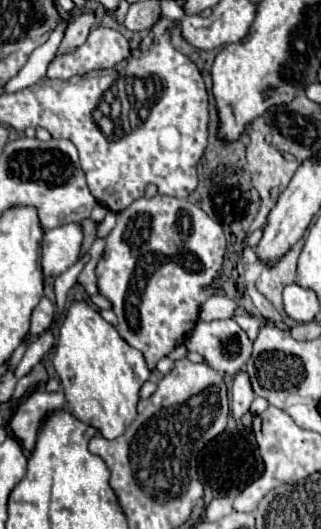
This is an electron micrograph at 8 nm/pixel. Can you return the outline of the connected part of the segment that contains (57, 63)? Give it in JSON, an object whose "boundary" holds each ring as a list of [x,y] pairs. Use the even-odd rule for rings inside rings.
{"boundary":[[[92,27],[84,45],[72,53],[56,55],[48,67],[48,79],[70,79],[96,69],[112,69],[130,57],[128,39],[110,27]]]}

